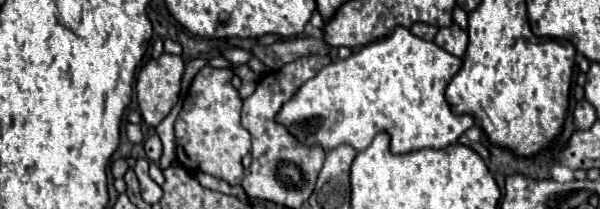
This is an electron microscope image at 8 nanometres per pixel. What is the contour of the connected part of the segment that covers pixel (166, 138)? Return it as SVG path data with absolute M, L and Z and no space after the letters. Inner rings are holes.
M174 109L174 111L156 127L156 133L158 133L158 137L160 137L162 145L164 145L164 155L162 155L162 161L160 161L160 169L168 167L168 165L174 161L174 147L176 147L176 143L174 143L174 129L172 129L172 127L174 127L176 115L178 115L178 109Z

